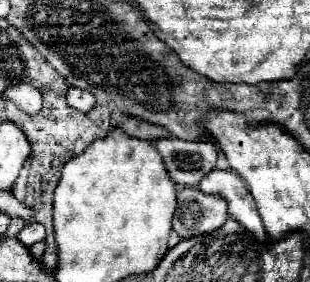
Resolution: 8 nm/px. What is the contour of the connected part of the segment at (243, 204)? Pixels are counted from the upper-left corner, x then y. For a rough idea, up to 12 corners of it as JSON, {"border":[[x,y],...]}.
{"border":[[213,170],[199,182],[221,194],[229,216],[267,242],[255,200],[235,172]]}

